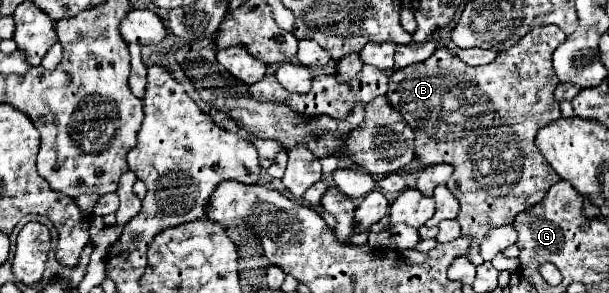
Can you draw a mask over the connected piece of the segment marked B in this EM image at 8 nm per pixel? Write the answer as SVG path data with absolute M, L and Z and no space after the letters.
M555 25L535 27L517 45L497 53L497 57L483 67L465 65L461 59L455 59L447 47L439 47L425 63L399 69L389 79L387 99L413 127L415 155L419 161L425 167L443 161L455 167L447 187L461 205L457 221L461 225L461 235L467 235L471 241L467 259L473 265L483 263L479 245L491 229L511 225L519 213L541 203L553 183L561 181L561 177L535 147L535 135L541 127L561 117L559 103L553 95L555 87L559 85L559 77L553 71L551 55L563 43L563 39L565 33Z

